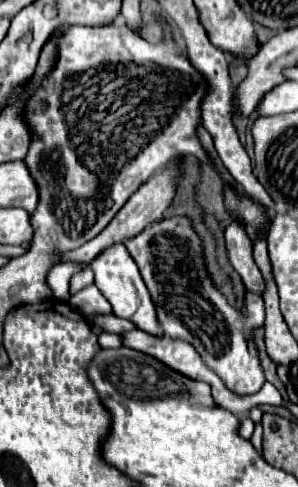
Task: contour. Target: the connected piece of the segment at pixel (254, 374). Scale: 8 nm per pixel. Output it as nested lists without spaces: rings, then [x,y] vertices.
[[[174,216],[170,220],[156,222],[124,246],[140,268],[146,288],[156,304],[164,334],[192,344],[204,364],[220,376],[230,392],[238,396],[256,394],[264,384],[264,372],[258,360],[252,330],[264,324],[262,298],[254,298],[254,306],[250,306],[250,314],[246,316],[226,302],[206,274],[202,262],[202,242],[194,234],[188,218]]]

